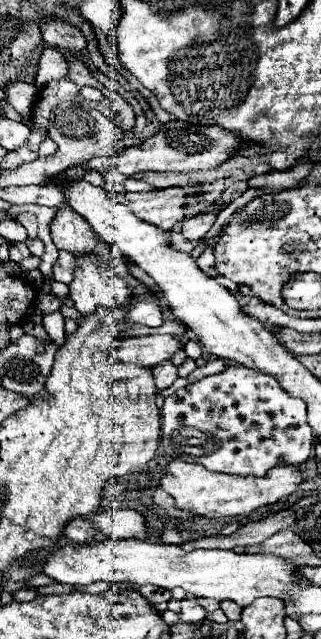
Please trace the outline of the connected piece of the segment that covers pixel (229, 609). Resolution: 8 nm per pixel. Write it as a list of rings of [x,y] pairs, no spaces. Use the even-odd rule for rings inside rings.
[[[224,600],[224,602],[220,602],[220,608],[224,610],[224,614],[228,616],[230,622],[238,622],[238,620],[240,620],[242,608],[236,606],[236,602],[232,602],[232,600]]]

